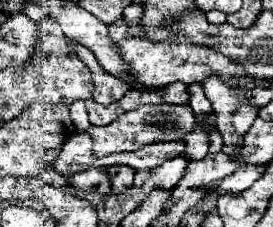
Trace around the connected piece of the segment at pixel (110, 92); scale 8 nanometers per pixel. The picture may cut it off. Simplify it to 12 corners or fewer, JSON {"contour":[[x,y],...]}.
{"contour":[[80,42],[68,44],[92,72],[96,102],[116,102],[130,89],[102,66]]}

